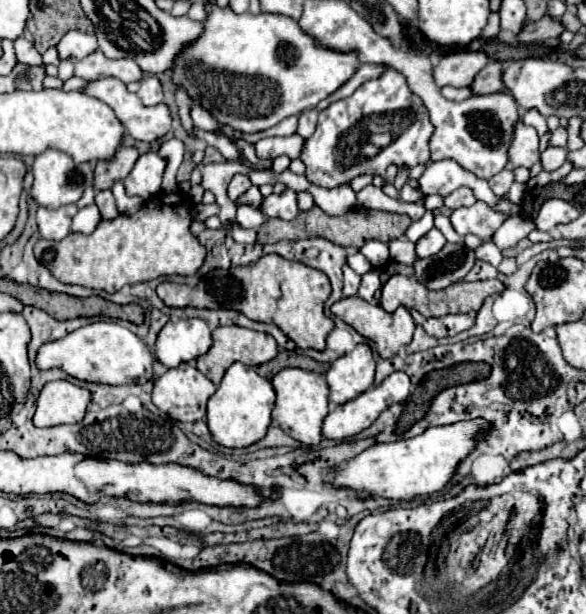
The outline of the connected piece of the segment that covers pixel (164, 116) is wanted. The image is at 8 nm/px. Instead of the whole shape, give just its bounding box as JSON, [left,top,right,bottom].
[84,77,172,143]

